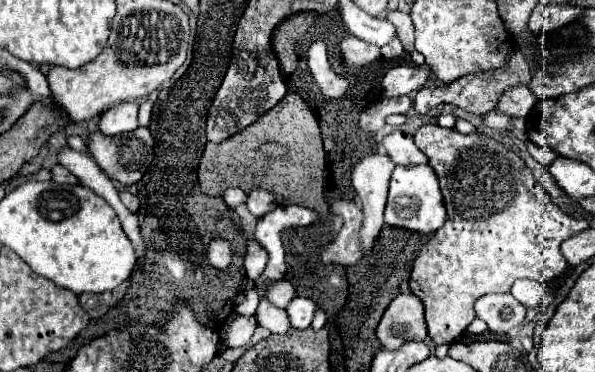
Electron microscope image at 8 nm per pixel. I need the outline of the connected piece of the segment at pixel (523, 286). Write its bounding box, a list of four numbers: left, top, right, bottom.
[510,279,544,309]

